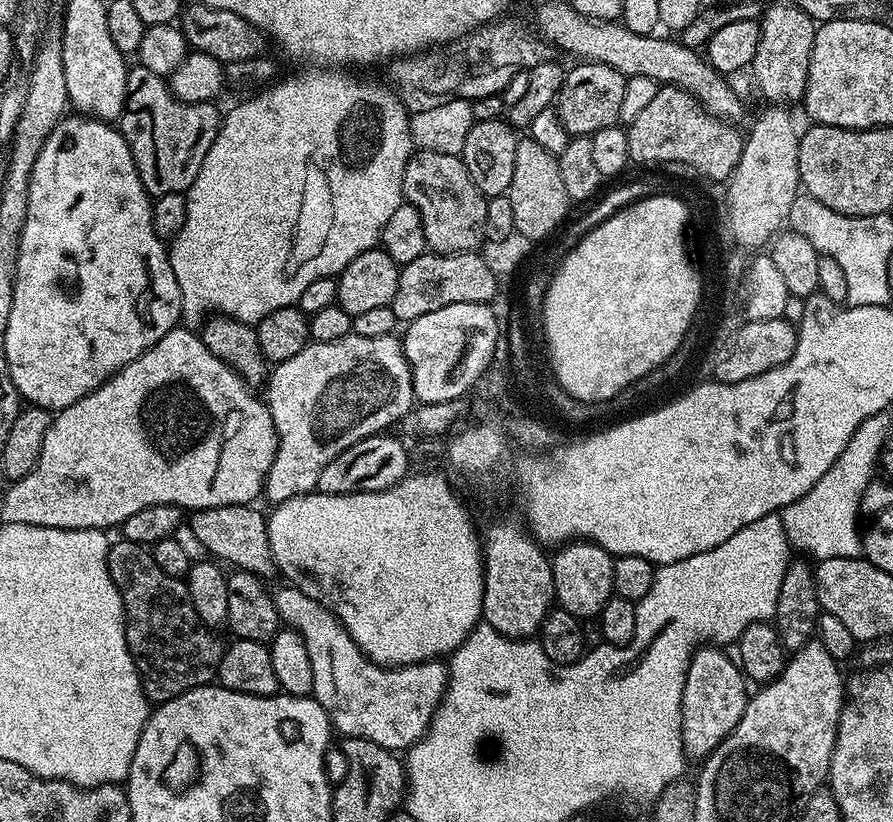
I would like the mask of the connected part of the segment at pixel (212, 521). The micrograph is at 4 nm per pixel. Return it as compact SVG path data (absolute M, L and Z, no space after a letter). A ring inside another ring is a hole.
M231 504L230 506L197 508L187 517L186 528L187 526L192 531L193 538L208 551L205 553L209 557L215 558L225 565L232 564L228 566L233 569L252 572L261 578L277 575L276 561L272 559L270 550L268 521L265 513L263 511L260 513L256 506Z

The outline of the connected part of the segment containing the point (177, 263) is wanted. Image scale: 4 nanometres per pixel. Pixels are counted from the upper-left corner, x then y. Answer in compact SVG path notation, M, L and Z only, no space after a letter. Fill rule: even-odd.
M300 72L296 76L296 81L293 84L280 84L276 82L267 90L261 90L255 95L249 95L247 98L241 99L240 105L237 108L232 108L223 117L218 134L214 138L214 142L210 146L210 150L206 154L206 158L202 162L202 170L198 170L198 178L194 178L194 182L187 190L186 202L186 226L182 226L182 230L178 230L178 234L170 241L168 248L168 261L174 270L174 278L178 278L178 290L180 291L180 311L183 319L189 325L199 325L209 314L219 314L221 316L229 316L235 320L241 320L253 326L259 324L262 318L266 318L266 314L274 314L274 310L282 310L283 308L291 308L299 305L303 292L312 285L313 282L318 282L318 278L326 278L327 276L335 277L346 265L353 260L358 254L362 254L366 250L377 247L380 244L380 235L382 234L382 226L386 226L387 220L390 219L390 214L394 214L394 210L398 210L400 204L405 203L404 198L404 171L406 170L406 162L412 157L414 145L410 138L410 126L408 121L410 113L404 107L403 102L397 96L395 91L391 89L382 92L375 92L368 84L359 84L356 80L347 80L340 72Z

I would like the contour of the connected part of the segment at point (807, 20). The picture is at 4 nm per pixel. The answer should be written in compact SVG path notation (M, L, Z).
M784 2L784 4L769 3L759 17L758 23L760 25L760 41L750 65L750 73L752 72L753 78L756 79L757 90L765 96L765 101L781 106L791 105L791 100L803 101L806 78L810 70L810 54L814 50L817 21L813 20L811 16L807 16L798 6L794 6L791 2Z

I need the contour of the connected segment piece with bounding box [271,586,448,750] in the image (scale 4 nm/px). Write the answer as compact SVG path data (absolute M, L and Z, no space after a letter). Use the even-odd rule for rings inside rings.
M283 586L271 593L274 606L278 610L281 621L291 631L299 634L302 642L306 642L306 654L310 654L310 670L314 674L312 696L326 710L328 719L341 737L362 738L374 742L383 748L407 750L424 737L430 722L436 713L436 707L444 699L444 691L448 685L448 665L439 659L418 662L417 664L401 664L398 668L383 668L363 652L350 638L350 634L342 626L342 622L326 606L310 598L303 590L295 586Z

